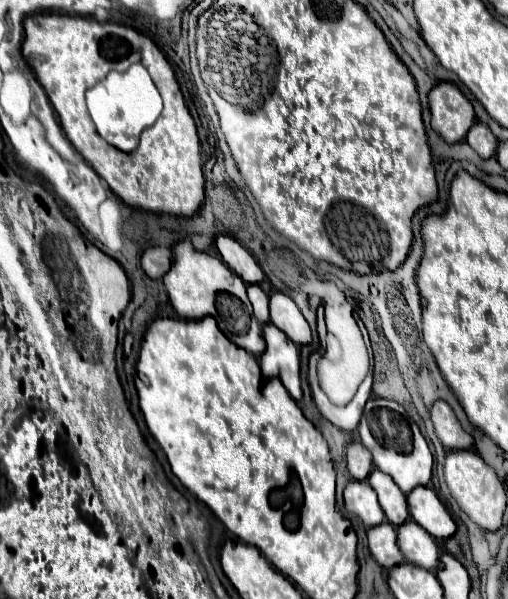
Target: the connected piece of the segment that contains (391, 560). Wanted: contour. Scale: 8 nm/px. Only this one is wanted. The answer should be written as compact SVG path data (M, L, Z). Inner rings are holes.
M381 523L377 527L371 527L367 531L367 537L369 537L371 555L375 557L375 561L381 567L391 569L391 567L403 563L403 555L397 547L397 531L393 525Z

